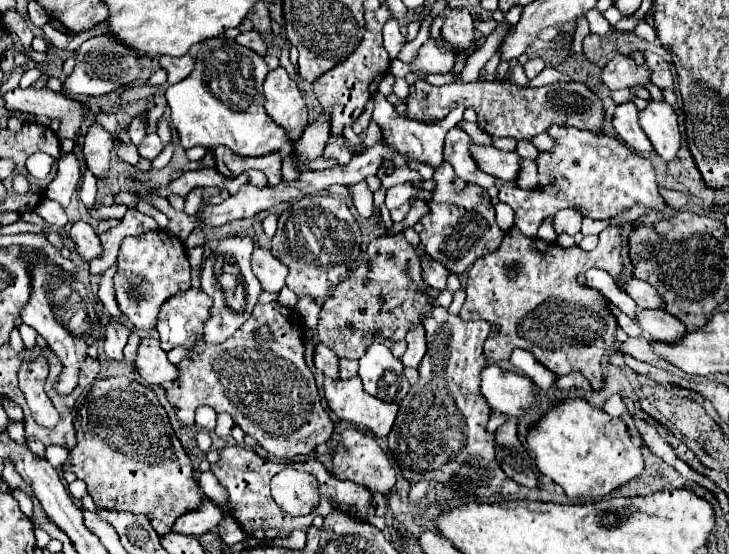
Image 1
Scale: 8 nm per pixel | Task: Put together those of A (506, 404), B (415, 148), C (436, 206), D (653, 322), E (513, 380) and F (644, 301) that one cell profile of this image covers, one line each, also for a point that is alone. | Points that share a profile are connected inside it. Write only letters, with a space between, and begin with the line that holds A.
A E
B
C
D
F

